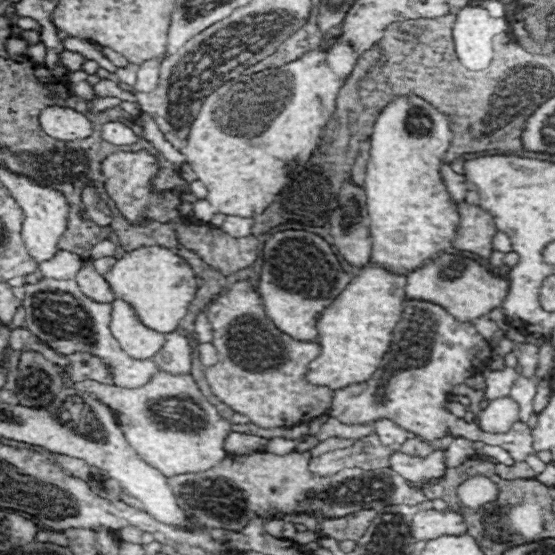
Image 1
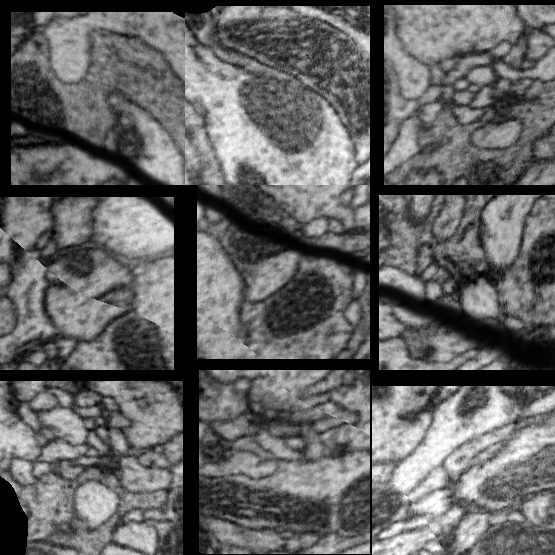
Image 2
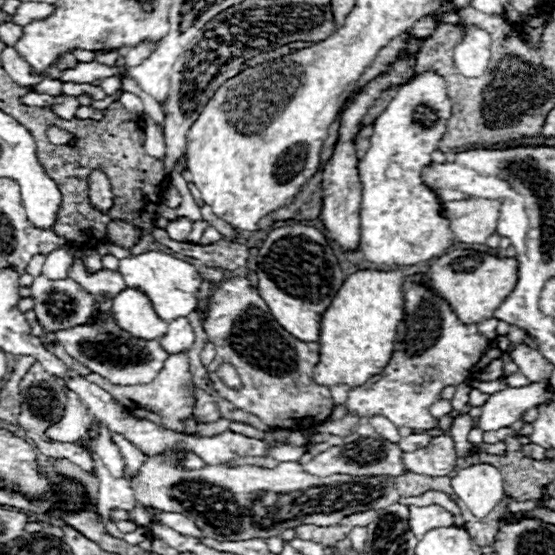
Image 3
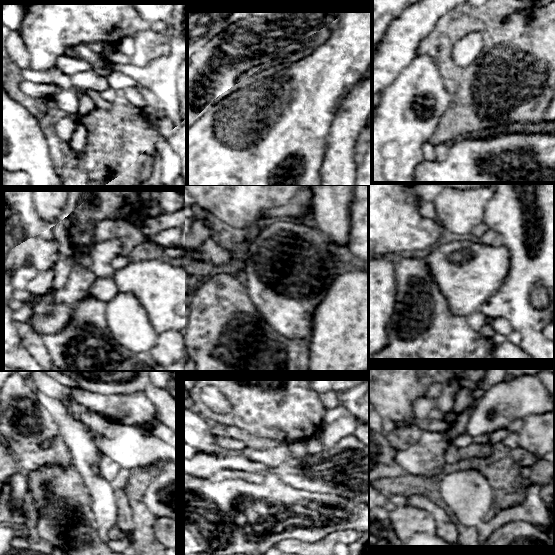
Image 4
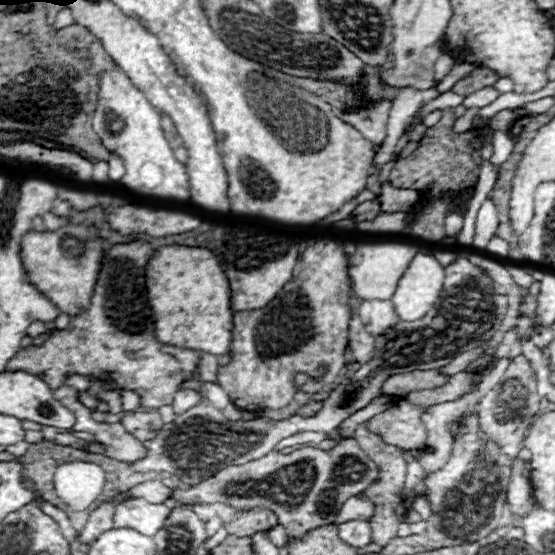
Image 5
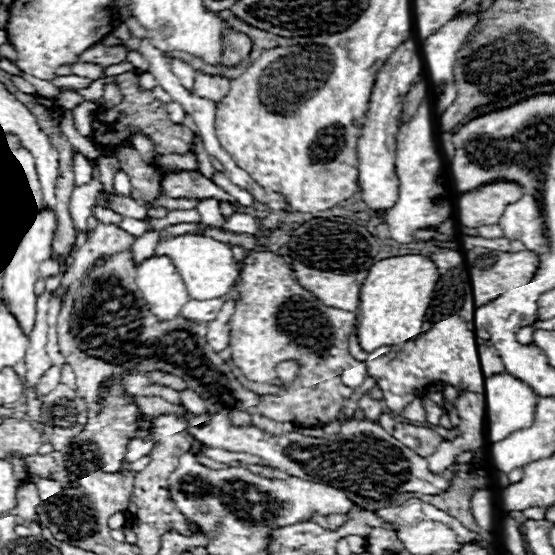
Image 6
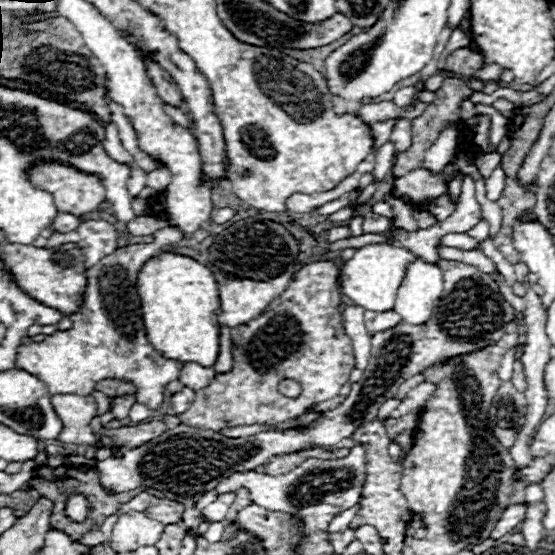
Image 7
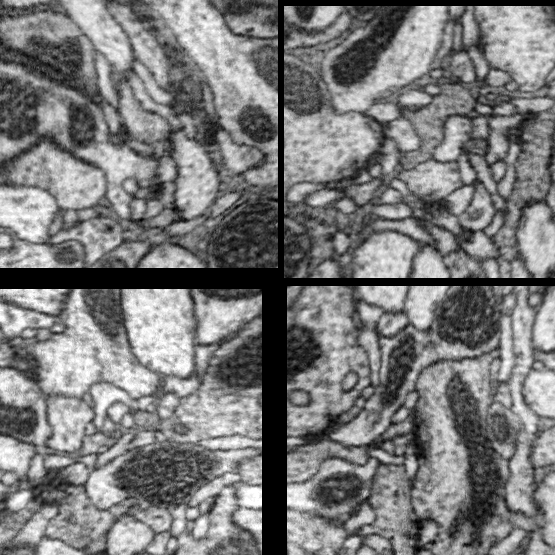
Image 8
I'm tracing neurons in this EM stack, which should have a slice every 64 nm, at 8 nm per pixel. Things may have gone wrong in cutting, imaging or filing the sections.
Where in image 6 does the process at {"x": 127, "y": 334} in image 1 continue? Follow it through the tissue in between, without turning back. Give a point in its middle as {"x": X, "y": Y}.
{"x": 163, "y": 291}

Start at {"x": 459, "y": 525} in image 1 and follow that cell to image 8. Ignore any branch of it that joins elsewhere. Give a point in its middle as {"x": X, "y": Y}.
{"x": 125, "y": 537}

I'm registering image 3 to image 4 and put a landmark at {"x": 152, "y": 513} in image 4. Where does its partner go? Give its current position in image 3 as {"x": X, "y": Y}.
{"x": 166, "y": 508}

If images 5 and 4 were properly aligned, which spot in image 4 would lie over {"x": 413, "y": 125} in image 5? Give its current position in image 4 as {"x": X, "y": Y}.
{"x": 153, "y": 103}

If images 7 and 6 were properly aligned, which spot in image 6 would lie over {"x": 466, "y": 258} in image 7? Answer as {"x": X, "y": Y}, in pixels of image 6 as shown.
{"x": 111, "y": 244}

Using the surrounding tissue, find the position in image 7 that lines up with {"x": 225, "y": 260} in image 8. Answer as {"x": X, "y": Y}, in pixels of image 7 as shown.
{"x": 228, "y": 266}

